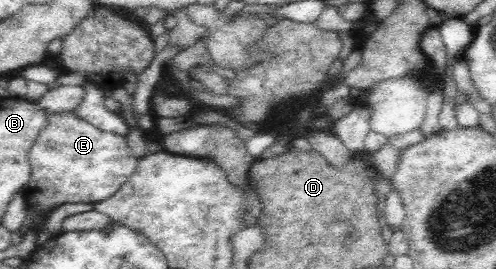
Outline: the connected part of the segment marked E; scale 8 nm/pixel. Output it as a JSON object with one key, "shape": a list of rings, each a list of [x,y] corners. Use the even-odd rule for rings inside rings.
{"shape":[[[61,111],[60,113],[45,112],[46,123],[36,136],[34,143],[30,146],[28,163],[32,171],[30,181],[26,189],[20,191],[26,200],[29,208],[38,211],[38,217],[34,219],[34,231],[36,231],[36,245],[40,247],[43,243],[52,242],[54,234],[50,234],[46,227],[46,217],[56,211],[58,207],[66,203],[98,203],[102,199],[108,199],[114,195],[122,184],[127,183],[136,171],[138,158],[136,158],[130,148],[126,136],[118,135],[116,132],[99,130],[94,124],[86,122],[74,111]]]}

